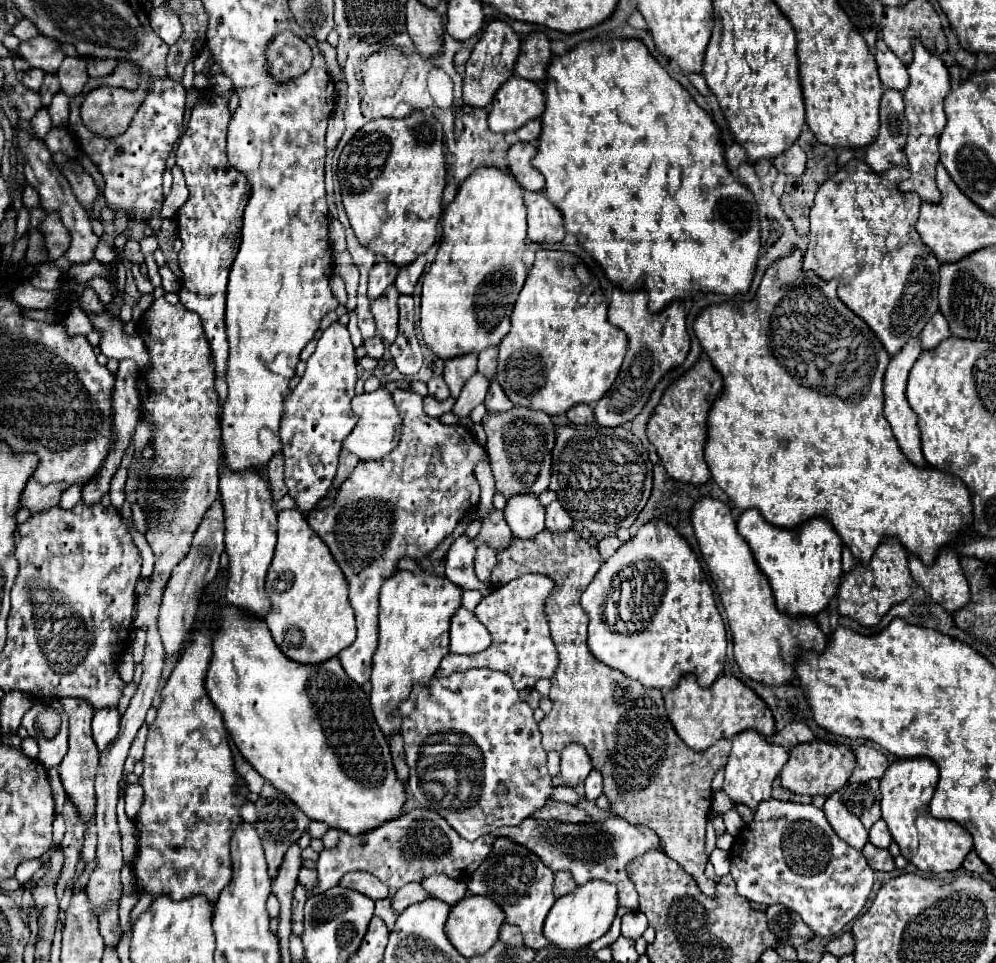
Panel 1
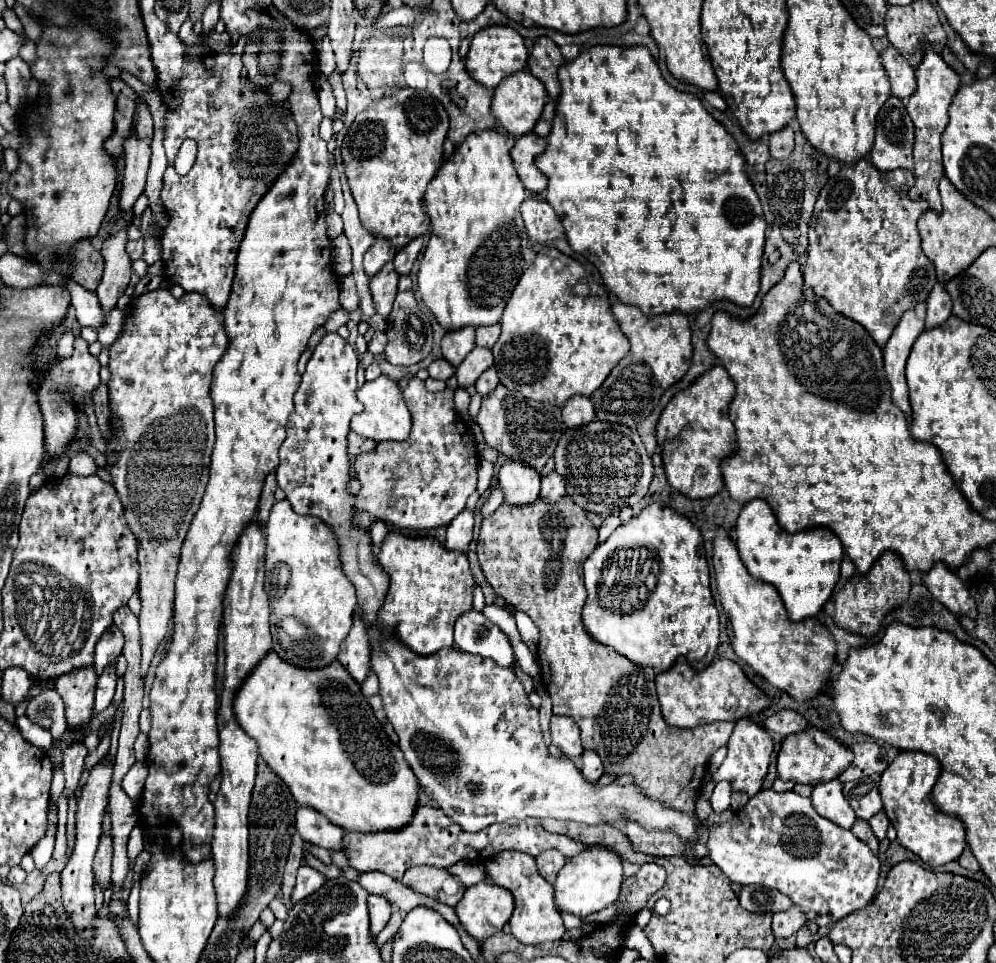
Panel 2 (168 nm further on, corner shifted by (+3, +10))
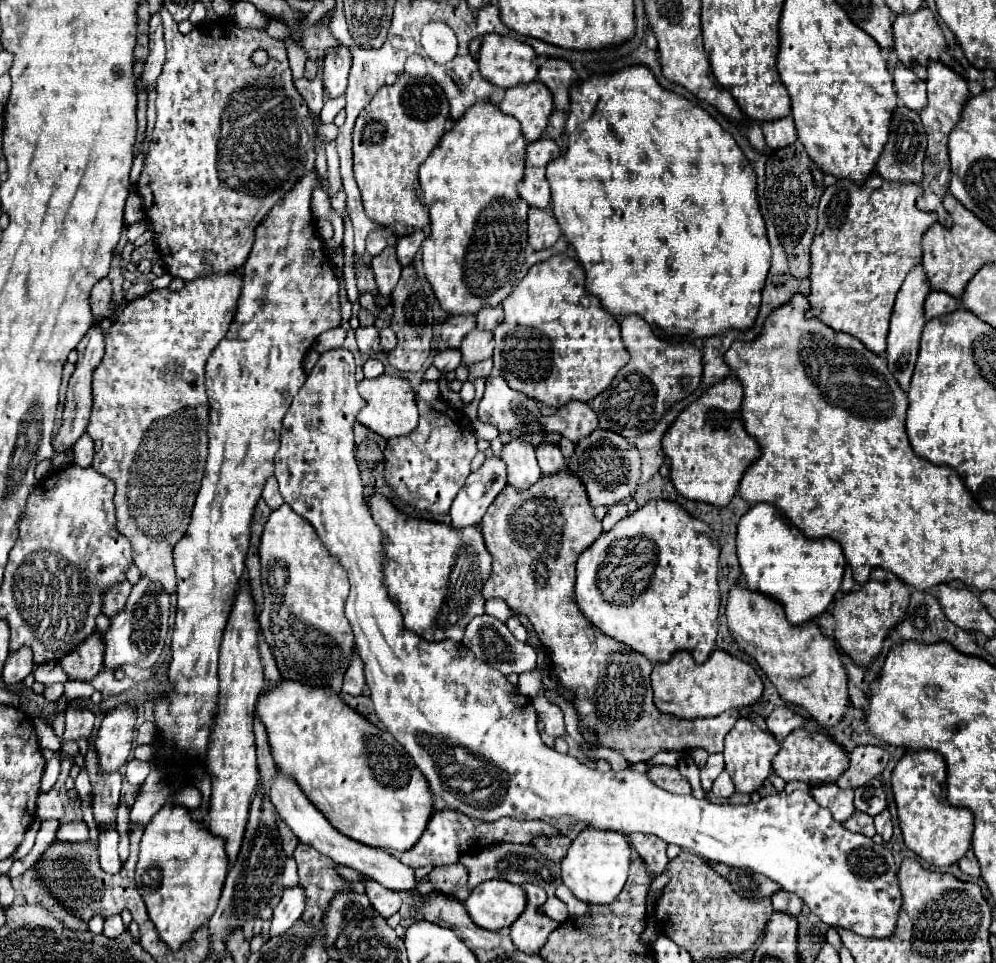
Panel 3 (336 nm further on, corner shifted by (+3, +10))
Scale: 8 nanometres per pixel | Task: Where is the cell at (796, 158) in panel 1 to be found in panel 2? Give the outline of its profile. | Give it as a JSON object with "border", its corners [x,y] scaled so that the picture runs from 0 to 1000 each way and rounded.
{"border":[[[787,131],[785,135],[773,139],[771,152],[773,152],[773,160],[777,164],[789,164],[789,162],[793,162],[793,158],[797,156],[797,137],[795,137],[795,133]]]}

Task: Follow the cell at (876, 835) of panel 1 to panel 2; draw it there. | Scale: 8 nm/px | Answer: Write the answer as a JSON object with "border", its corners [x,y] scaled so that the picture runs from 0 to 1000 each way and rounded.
{"border":[[[886,841],[886,843],[878,845],[878,847],[873,849],[873,858],[876,858],[876,862],[878,862],[878,868],[880,868],[882,872],[888,872],[888,870],[890,870],[890,860],[892,860],[892,847],[890,847],[890,843]]]}

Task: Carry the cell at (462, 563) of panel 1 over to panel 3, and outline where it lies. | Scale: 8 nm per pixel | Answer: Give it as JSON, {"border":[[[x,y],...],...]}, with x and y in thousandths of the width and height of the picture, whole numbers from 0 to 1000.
{"border":[[[488,476],[480,490],[474,490],[456,517],[452,536],[458,550],[482,544],[488,528],[508,505],[508,486],[502,476]]]}

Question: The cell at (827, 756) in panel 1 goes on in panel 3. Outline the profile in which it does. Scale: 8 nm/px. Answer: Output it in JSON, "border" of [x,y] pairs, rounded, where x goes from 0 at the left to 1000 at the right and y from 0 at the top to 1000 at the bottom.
{"border":[[[801,756],[793,764],[789,764],[783,775],[783,781],[775,789],[777,802],[787,812],[803,810],[803,812],[811,812],[811,814],[839,812],[841,806],[851,798],[851,793],[853,793],[851,781],[843,773],[839,773],[835,766],[831,766],[823,760],[811,760],[809,756]]]}

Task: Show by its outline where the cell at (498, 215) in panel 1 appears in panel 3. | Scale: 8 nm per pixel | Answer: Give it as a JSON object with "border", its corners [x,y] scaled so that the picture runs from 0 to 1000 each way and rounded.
{"border":[[[482,106],[452,131],[442,150],[422,172],[422,193],[434,231],[432,245],[424,255],[426,285],[442,314],[442,320],[450,324],[450,328],[480,326],[484,320],[498,320],[512,307],[522,291],[530,260],[530,212],[518,197],[518,191],[526,183],[526,154],[528,145],[522,137],[520,125],[504,118],[492,106]]]}

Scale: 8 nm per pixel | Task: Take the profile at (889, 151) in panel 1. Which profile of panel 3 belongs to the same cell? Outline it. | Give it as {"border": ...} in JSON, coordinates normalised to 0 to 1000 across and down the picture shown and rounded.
{"border":[[[902,110],[894,125],[892,147],[890,147],[890,154],[888,154],[882,170],[880,170],[880,181],[894,189],[910,189],[912,187],[912,189],[924,191],[928,158],[930,158],[930,137],[928,137],[922,116],[918,116],[910,110]]]}

